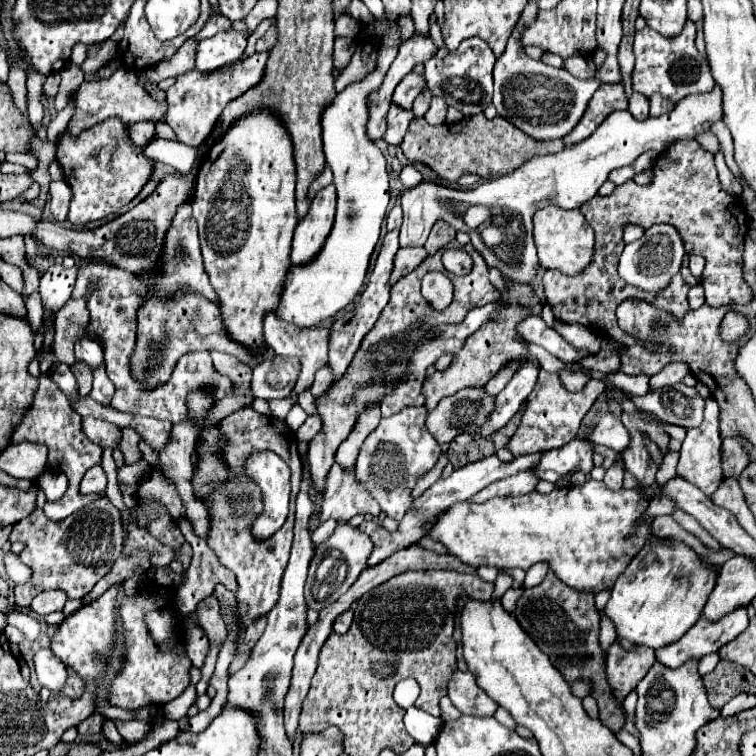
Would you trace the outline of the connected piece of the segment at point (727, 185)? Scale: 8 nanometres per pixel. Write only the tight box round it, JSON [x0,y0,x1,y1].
[714,151,742,197]

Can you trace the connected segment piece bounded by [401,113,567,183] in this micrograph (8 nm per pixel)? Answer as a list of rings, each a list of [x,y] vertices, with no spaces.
[[[483,113],[467,117],[455,125],[437,125],[431,127],[425,119],[413,119],[409,131],[401,143],[403,155],[409,163],[423,163],[441,179],[455,183],[461,175],[473,173],[487,181],[499,179],[511,171],[515,171],[521,163],[531,159],[533,155],[547,155],[565,149],[567,145],[561,139],[549,143],[537,143],[529,139],[523,131],[517,131],[507,119],[495,117],[487,119]]]

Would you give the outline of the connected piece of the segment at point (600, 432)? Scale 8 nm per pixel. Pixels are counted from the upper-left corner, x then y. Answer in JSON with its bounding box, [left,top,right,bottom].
[583,413,629,451]

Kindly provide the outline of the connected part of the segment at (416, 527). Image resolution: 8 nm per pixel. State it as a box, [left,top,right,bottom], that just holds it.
[361,455,541,567]

